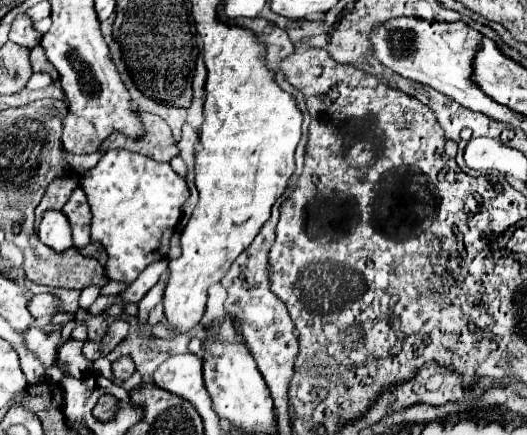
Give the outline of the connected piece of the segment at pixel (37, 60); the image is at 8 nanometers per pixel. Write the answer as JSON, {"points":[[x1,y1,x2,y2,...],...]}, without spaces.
{"points":[[39,45,39,47,35,47,35,49,31,51,29,61,31,61,31,67,33,67,33,71,35,71,35,73,49,73,53,79,59,79,59,73,57,73,57,71,55,71,55,67,47,61,45,51,43,51,43,47,41,47,41,45]]}

